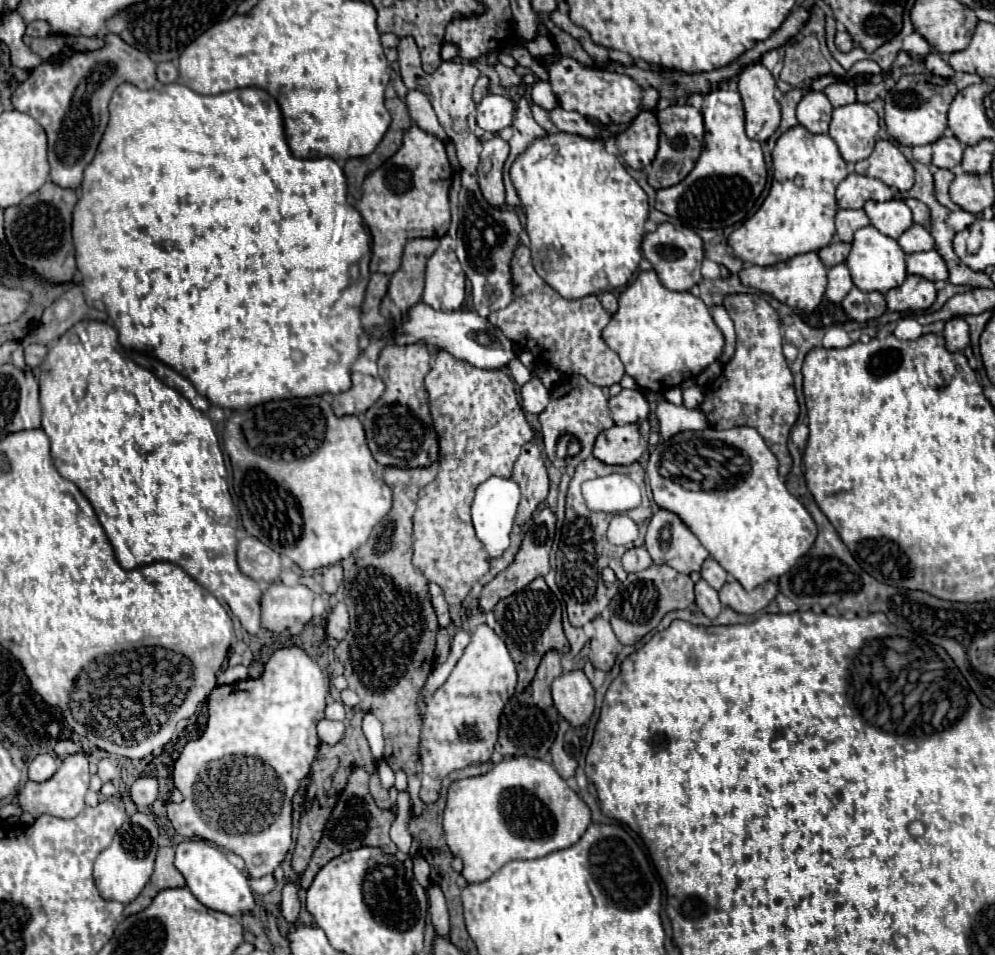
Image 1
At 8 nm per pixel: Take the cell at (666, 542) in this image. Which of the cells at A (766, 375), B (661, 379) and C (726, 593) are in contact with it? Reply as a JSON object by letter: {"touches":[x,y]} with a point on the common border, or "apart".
{"A":"apart","B":"apart","C":"apart"}

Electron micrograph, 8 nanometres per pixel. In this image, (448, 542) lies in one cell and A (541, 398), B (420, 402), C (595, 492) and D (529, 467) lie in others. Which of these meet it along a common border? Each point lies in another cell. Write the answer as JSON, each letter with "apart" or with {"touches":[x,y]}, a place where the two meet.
{"A":{"touches":[520,403]},"B":{"touches":[431,415]},"C":"apart","D":{"touches":[518,456]}}

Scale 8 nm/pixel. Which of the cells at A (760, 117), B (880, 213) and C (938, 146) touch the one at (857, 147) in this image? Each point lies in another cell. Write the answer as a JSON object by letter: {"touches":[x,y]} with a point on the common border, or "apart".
{"A":"apart","B":"apart","C":"apart"}

